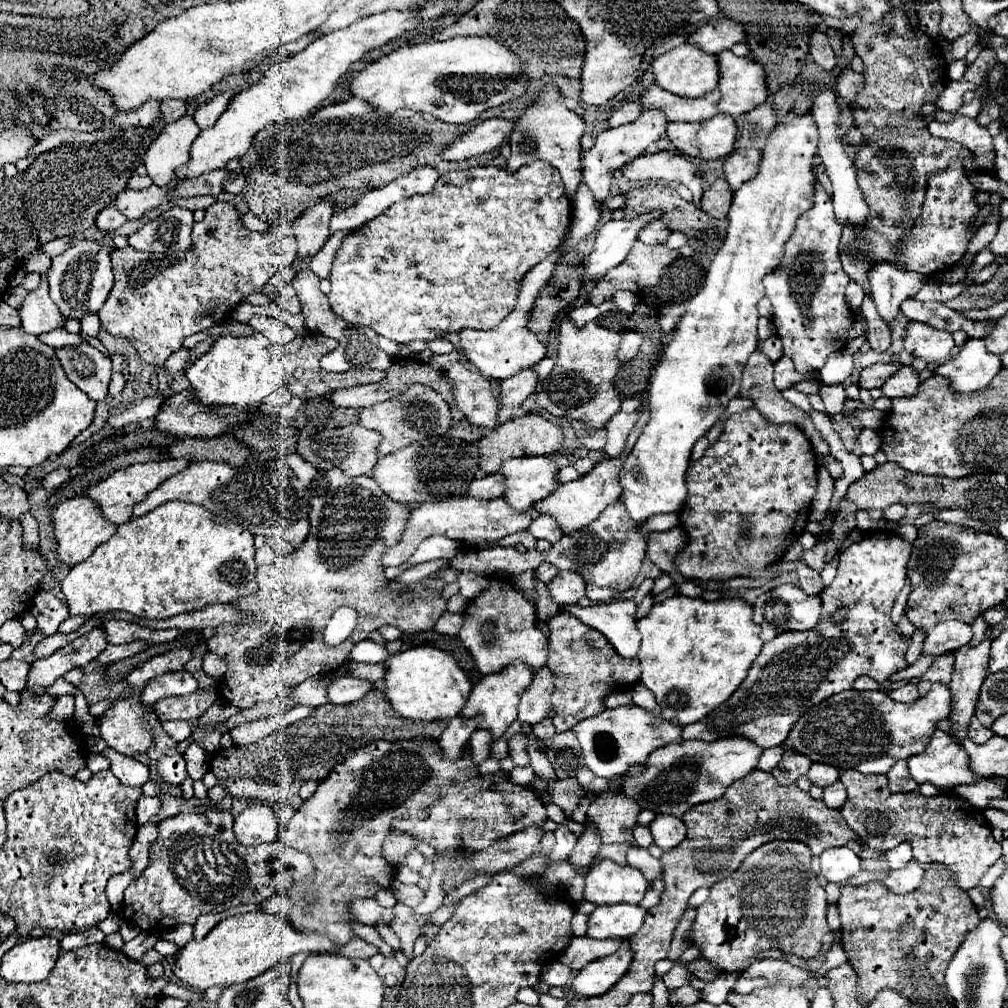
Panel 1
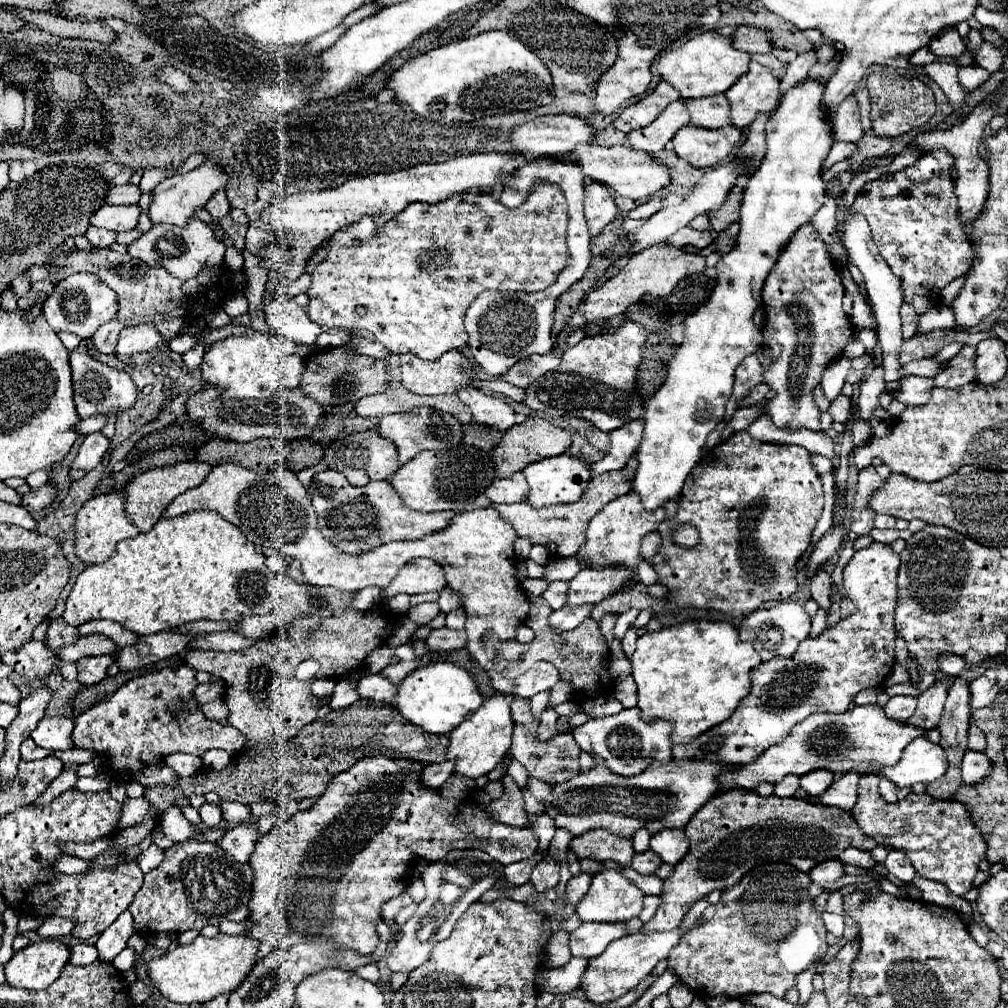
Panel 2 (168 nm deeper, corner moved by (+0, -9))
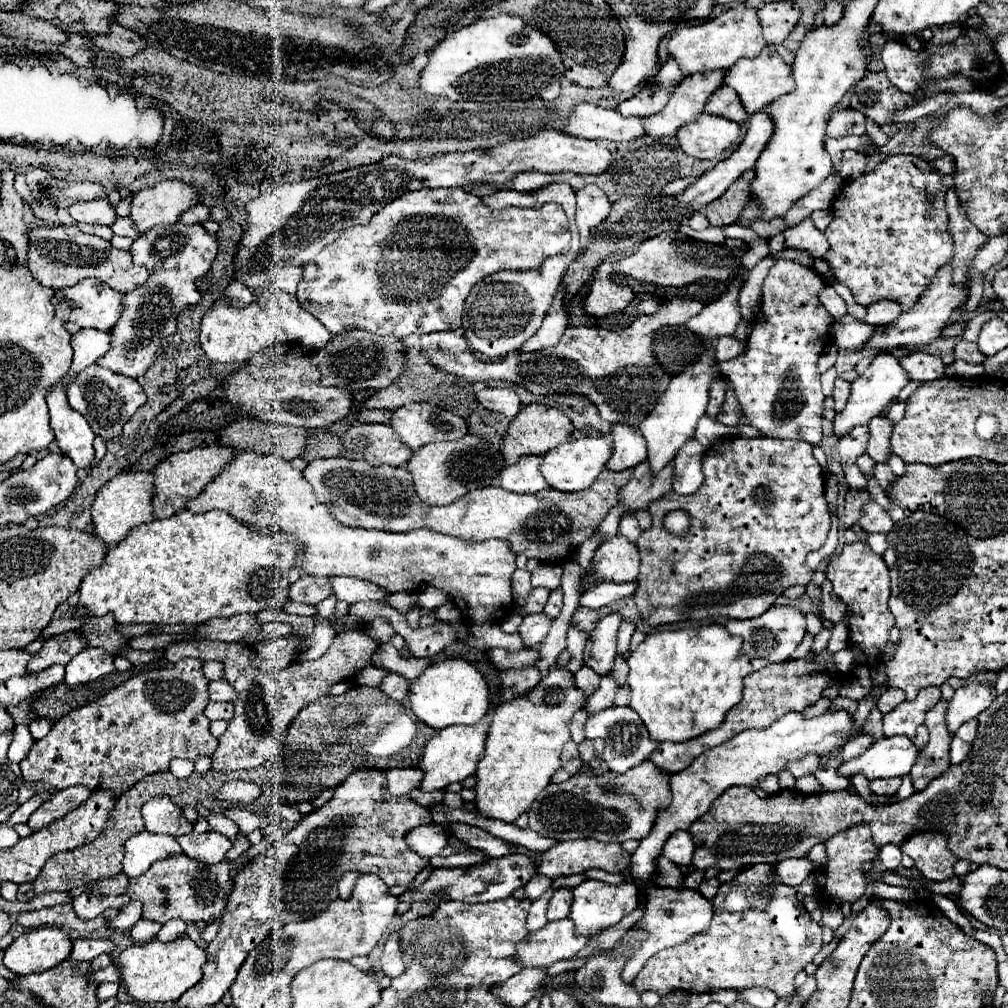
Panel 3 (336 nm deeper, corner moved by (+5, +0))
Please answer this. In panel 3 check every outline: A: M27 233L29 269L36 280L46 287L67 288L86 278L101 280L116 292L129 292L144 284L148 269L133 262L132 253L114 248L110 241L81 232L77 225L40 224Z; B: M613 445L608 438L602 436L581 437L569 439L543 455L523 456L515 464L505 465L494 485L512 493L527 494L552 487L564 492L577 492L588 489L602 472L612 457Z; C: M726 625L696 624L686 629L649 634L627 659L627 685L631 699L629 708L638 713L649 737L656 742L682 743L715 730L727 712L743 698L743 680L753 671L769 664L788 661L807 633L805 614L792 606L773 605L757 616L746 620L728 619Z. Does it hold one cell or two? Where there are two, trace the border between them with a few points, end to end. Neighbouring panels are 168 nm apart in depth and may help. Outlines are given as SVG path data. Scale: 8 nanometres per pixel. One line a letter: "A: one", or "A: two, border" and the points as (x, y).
A: one
B: two, border (543, 455), (539, 469), (549, 486)
C: two, border (725, 626), (730, 633), (737, 635), (742, 640), (740, 651), (748, 659), (753, 670)

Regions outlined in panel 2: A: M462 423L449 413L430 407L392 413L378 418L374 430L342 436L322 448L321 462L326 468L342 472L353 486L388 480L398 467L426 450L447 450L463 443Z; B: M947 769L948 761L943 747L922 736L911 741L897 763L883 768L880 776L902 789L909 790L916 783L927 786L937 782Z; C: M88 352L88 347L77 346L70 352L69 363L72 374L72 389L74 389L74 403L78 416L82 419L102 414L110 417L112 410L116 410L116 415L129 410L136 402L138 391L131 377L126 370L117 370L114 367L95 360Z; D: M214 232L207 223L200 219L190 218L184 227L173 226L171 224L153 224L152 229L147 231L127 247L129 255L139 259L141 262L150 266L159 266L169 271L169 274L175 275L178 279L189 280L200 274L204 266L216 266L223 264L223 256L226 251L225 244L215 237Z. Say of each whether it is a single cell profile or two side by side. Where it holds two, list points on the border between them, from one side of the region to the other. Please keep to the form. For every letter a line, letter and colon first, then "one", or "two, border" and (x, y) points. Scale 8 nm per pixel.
A: two, border (374, 431), (392, 442), (396, 449), (397, 461), (400, 464)
B: one
C: one
D: one

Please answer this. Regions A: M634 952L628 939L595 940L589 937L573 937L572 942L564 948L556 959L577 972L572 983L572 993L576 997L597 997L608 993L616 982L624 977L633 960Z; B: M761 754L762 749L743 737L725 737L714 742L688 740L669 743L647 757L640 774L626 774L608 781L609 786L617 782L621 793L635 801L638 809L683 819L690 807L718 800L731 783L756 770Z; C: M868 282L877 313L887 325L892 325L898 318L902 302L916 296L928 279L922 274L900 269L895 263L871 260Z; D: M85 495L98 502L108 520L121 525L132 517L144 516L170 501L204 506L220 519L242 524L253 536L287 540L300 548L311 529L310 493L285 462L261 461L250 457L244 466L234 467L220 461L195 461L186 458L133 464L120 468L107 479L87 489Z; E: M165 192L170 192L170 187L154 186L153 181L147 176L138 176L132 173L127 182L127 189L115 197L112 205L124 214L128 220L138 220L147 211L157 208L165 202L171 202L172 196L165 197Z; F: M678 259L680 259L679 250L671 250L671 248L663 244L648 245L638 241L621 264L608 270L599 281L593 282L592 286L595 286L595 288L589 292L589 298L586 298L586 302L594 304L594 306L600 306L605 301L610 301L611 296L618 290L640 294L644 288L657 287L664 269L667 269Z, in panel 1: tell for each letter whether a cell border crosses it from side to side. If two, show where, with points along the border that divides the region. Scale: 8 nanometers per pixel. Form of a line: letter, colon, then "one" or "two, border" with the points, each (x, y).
A: two, border (624, 939), (612, 953), (589, 961), (577, 972)
B: one
C: one
D: two, border (190, 463), (178, 473), (165, 479), (142, 500), (132, 510), (134, 516)
E: two, border (152, 185), (143, 189), (127, 188)
F: one

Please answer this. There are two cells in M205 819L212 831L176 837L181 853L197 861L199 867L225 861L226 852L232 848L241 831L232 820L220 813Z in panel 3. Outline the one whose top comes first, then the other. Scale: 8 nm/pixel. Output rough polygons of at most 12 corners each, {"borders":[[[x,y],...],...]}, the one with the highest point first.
{"borders":[[[220,813],[205,818],[212,831],[238,838],[238,826]],[[219,832],[176,837],[199,867],[225,861],[233,843]]]}

